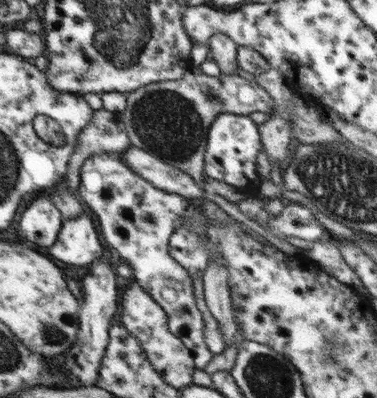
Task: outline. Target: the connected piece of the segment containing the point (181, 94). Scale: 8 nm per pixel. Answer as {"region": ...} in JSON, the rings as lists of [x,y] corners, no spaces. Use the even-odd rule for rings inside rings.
{"region":[[[198,68],[193,69],[193,73],[184,73],[180,80],[161,81],[127,93],[127,108],[119,118],[125,124],[133,146],[188,173],[199,189],[205,191],[204,153],[209,127],[215,117],[225,113],[241,116],[256,112],[271,114],[273,110],[274,99],[257,83],[247,82],[237,74],[209,77]]]}

